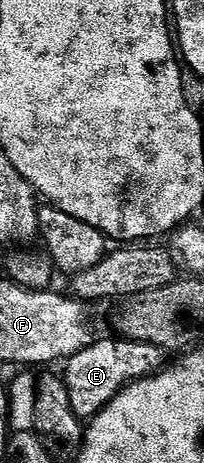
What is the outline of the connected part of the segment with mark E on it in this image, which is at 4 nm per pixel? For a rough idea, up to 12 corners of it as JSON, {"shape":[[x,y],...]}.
{"shape":[[111,336],[65,359],[72,412],[94,418],[163,369],[164,351]]}

